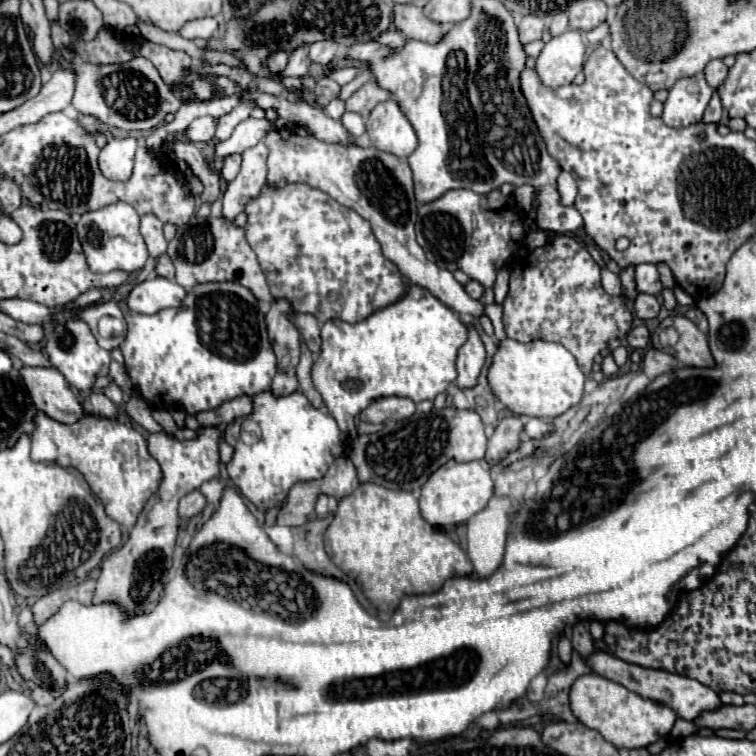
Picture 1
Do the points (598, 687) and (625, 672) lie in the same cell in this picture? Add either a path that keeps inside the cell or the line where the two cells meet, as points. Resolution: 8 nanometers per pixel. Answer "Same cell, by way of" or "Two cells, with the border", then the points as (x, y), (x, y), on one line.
Two cells, with the border (591, 673), (596, 673), (598, 676), (602, 676), (602, 678), (622, 684), (624, 688), (636, 692), (642, 698), (669, 706)

